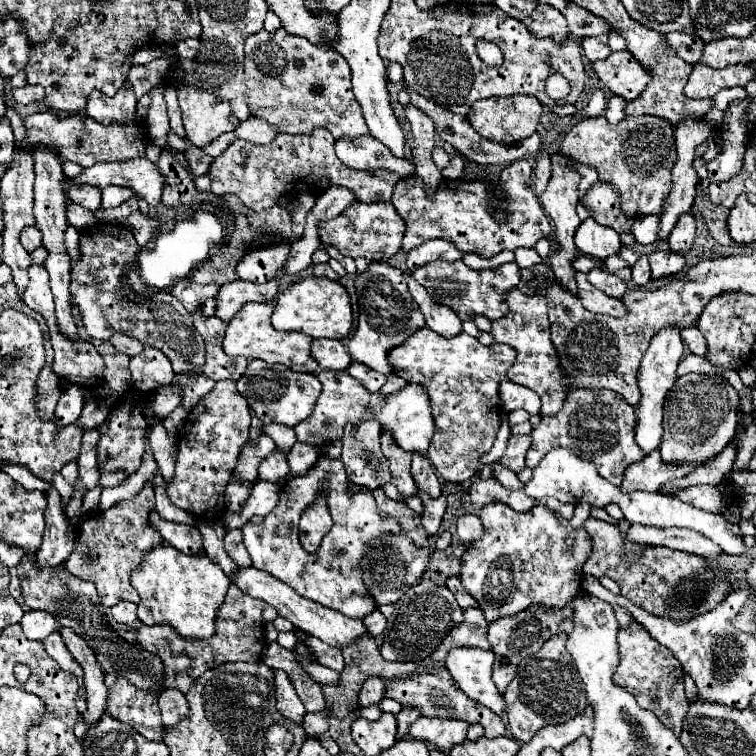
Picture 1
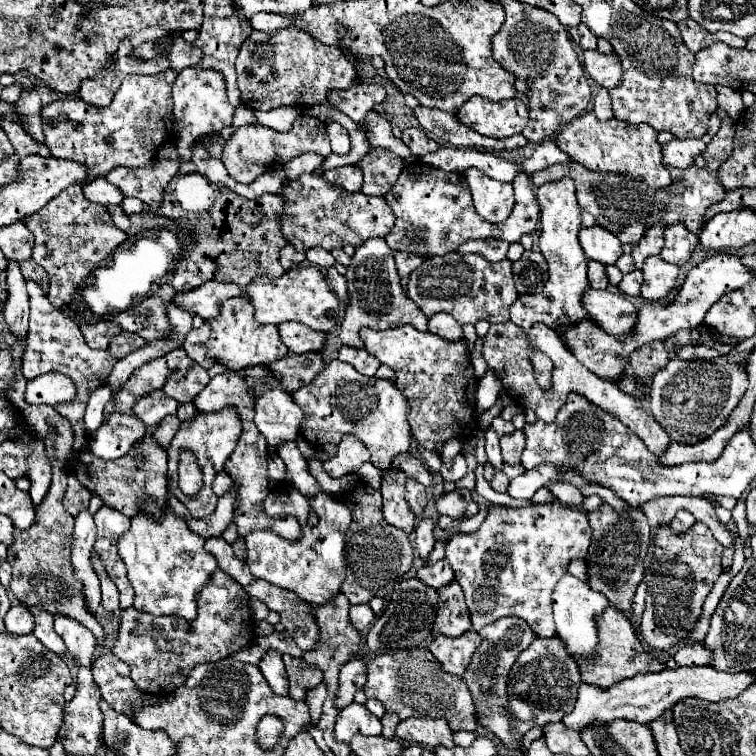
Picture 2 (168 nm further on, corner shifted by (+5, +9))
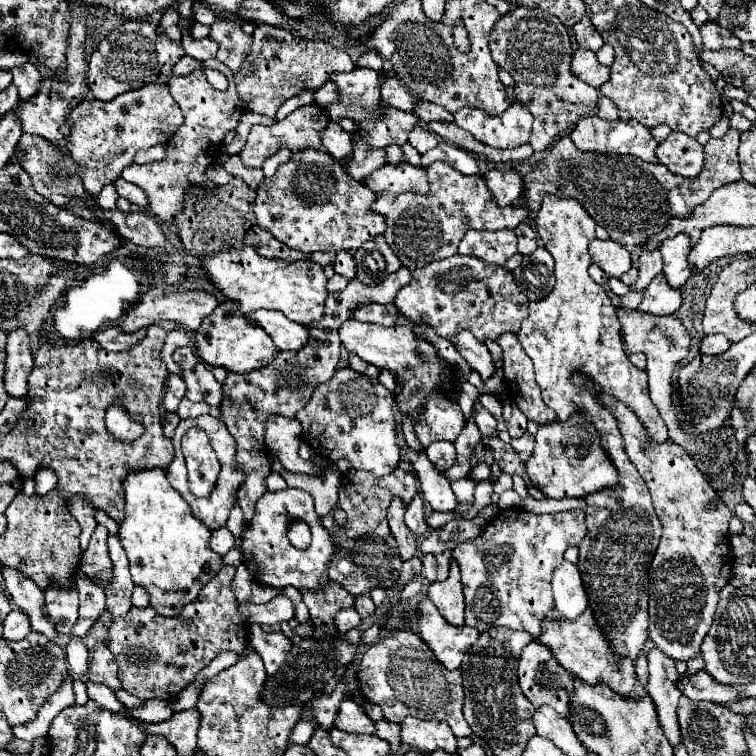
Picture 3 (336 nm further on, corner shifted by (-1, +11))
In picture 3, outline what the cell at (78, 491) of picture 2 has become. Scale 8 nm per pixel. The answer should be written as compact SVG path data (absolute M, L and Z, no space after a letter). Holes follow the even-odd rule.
M78 496L78 500L74 500L74 504L70 504L70 514L78 520L78 524L80 524L80 528L82 528L82 534L80 534L80 548L86 550L88 540L90 540L94 528L96 528L94 506L90 504L90 500Z

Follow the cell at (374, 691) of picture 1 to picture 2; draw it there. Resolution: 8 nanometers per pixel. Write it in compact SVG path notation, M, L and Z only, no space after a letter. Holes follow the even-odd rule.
M350 660L340 668L338 674L338 692L334 698L334 706L342 710L354 700L356 690L362 690L366 682L366 664L362 660Z

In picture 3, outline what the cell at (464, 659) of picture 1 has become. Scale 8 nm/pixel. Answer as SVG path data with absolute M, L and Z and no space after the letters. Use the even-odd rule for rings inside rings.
M424 598L418 606L418 630L420 638L430 646L430 650L448 670L460 668L466 650L476 644L480 634L470 626L458 628L448 624L428 598Z

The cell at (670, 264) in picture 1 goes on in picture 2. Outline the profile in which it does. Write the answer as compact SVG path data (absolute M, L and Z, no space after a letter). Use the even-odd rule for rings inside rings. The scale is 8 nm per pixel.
M660 256L648 258L642 272L644 272L644 284L642 284L640 296L648 302L666 298L678 278L678 266L664 262Z

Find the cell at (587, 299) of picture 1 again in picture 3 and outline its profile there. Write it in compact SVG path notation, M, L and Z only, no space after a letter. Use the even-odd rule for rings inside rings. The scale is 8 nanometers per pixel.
M616 308L618 312L618 320L622 326L622 338L626 344L628 352L644 352L648 358L646 364L646 372L648 372L648 384L650 384L650 398L656 404L658 412L662 414L666 426L668 426L668 438L674 440L676 444L682 444L682 448L690 454L690 456L698 456L700 460L710 460L714 456L712 448L700 440L698 436L692 436L690 432L686 432L680 426L680 420L676 418L676 414L672 412L672 378L674 378L674 368L676 364L688 354L690 350L690 334L684 328L684 324L680 320L676 320L674 316L648 316L644 312L638 310L624 310L624 308Z

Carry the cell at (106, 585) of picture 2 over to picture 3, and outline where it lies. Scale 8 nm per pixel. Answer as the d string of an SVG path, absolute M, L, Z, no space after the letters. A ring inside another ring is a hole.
M96 526L88 550L82 554L80 560L80 572L84 572L86 576L94 576L104 584L110 584L110 576L112 576L112 560L108 554L108 530L104 526Z

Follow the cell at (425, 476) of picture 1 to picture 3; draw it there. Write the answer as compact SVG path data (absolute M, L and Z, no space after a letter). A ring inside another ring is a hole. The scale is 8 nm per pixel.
M416 494L406 508L406 526L418 536L424 534L428 528L426 520L424 520L424 500L420 494Z

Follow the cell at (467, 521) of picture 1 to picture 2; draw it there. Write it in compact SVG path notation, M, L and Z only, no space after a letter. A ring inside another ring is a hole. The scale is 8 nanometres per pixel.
M456 488L454 492L448 492L436 498L436 510L438 514L446 514L450 518L460 520L468 502L470 502L470 492L466 488Z

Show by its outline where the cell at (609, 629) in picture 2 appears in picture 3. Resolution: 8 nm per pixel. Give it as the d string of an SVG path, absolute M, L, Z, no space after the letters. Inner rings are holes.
M590 608L580 618L572 620L572 622L562 618L556 610L552 610L546 616L546 620L542 622L542 628L544 628L544 632L538 638L538 642L550 646L556 660L566 670L576 674L580 680L584 680L588 684L602 682L610 690L618 692L620 696L628 696L632 692L634 682L638 682L634 662L626 660L626 656L614 656L614 648L610 648L610 642L606 640L602 628L598 628L598 622L594 622L594 612Z

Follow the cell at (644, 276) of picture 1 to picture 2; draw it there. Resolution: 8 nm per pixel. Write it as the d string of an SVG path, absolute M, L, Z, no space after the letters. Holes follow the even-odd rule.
M634 270L630 274L626 274L620 282L620 290L626 294L626 296L638 296L640 294L640 286L642 286L642 272L640 270Z

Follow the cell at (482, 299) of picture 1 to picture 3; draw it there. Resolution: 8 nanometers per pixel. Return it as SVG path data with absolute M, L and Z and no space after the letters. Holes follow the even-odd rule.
M460 254L414 270L412 282L396 294L394 304L408 320L412 320L414 324L418 324L418 320L426 322L434 326L438 336L448 340L452 340L460 330L470 330L482 342L484 338L496 340L504 332L518 332L520 322L528 316L528 298L514 284L512 272L506 272L504 266L482 264L482 260L478 260L476 256L460 256Z

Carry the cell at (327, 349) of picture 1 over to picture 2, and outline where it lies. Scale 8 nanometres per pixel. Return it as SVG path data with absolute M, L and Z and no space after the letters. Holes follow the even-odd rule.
M282 322L278 326L278 332L280 332L280 338L286 344L286 348L294 354L322 350L326 346L324 332L316 332L300 322Z

